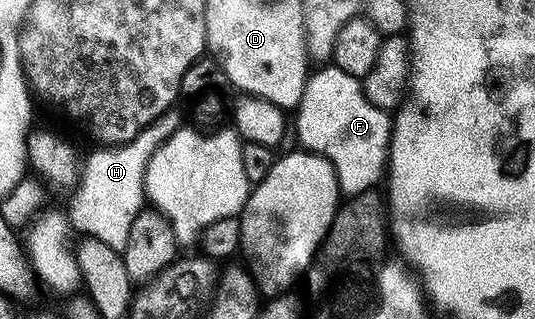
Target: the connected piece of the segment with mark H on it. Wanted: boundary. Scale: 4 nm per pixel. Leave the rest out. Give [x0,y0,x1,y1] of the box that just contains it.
[66,107,183,253]

